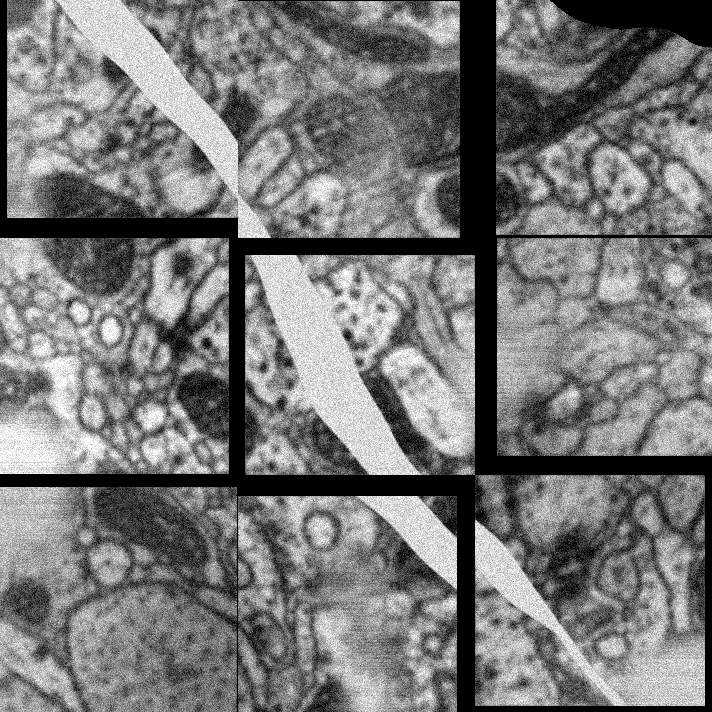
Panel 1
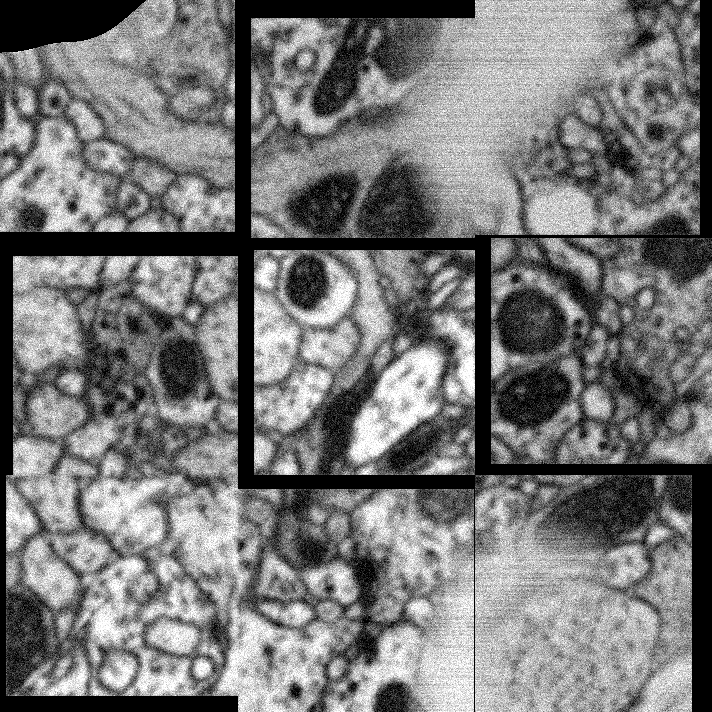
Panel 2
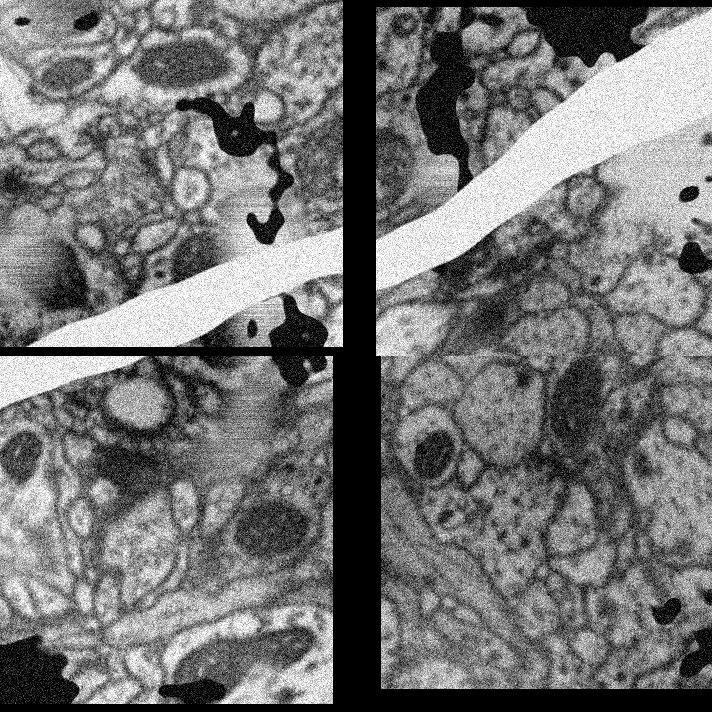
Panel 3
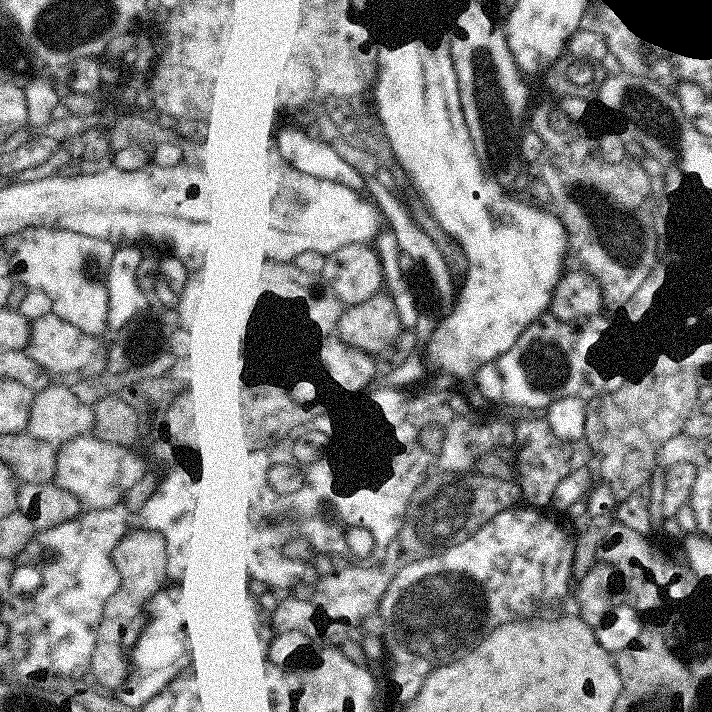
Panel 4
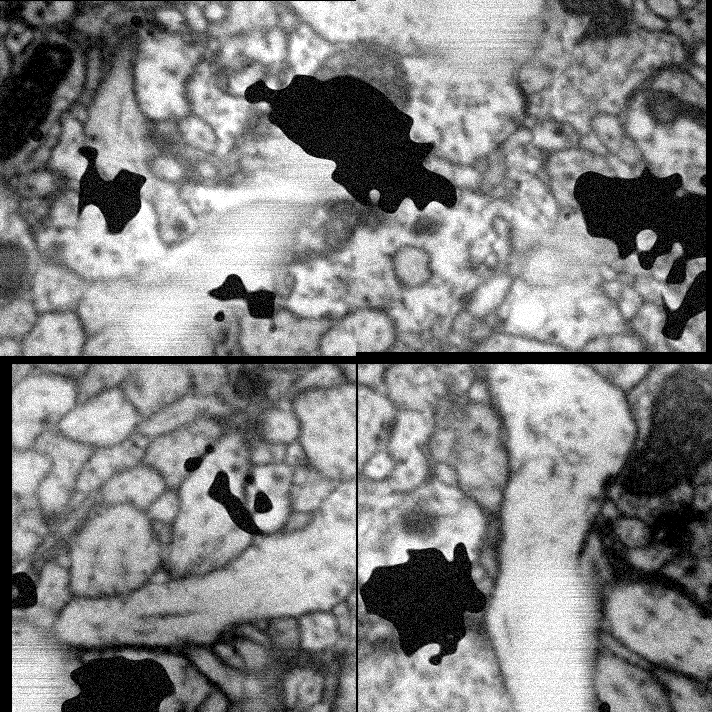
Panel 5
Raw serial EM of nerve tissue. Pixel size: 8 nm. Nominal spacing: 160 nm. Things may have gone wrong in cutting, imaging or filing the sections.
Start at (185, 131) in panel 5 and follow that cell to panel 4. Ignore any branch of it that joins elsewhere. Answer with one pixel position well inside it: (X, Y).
(293, 614)

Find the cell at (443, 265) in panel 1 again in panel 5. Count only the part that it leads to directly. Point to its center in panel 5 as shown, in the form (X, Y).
(414, 383)

